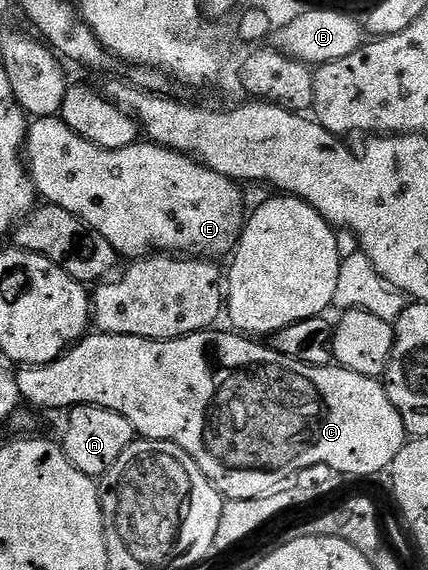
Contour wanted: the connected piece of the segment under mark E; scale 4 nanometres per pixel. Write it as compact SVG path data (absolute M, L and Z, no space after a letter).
M59 116L38 118L28 127L23 157L37 195L47 205L78 216L94 232L106 236L121 259L135 260L157 252L171 252L176 256L220 260L223 254L228 256L235 251L244 230L246 209L241 183L214 172L195 158L154 142L137 140L133 146L107 150L78 136Z

